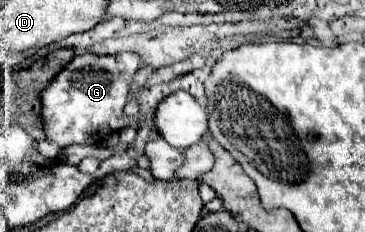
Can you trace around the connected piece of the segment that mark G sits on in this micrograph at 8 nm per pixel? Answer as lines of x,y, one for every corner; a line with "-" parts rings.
90,52
78,54
66,64
66,68
40,92
42,104
42,128
48,142
56,142
60,148
72,144
100,144
110,132
118,132
138,120
124,116
128,102
130,82
140,68
136,54
94,56

